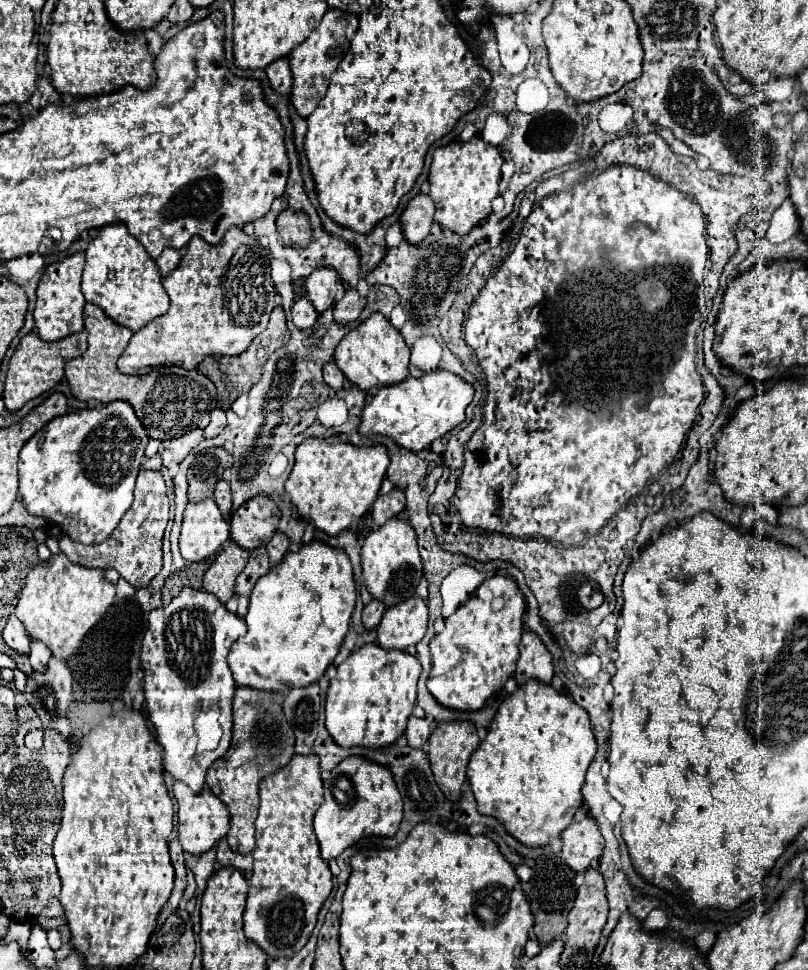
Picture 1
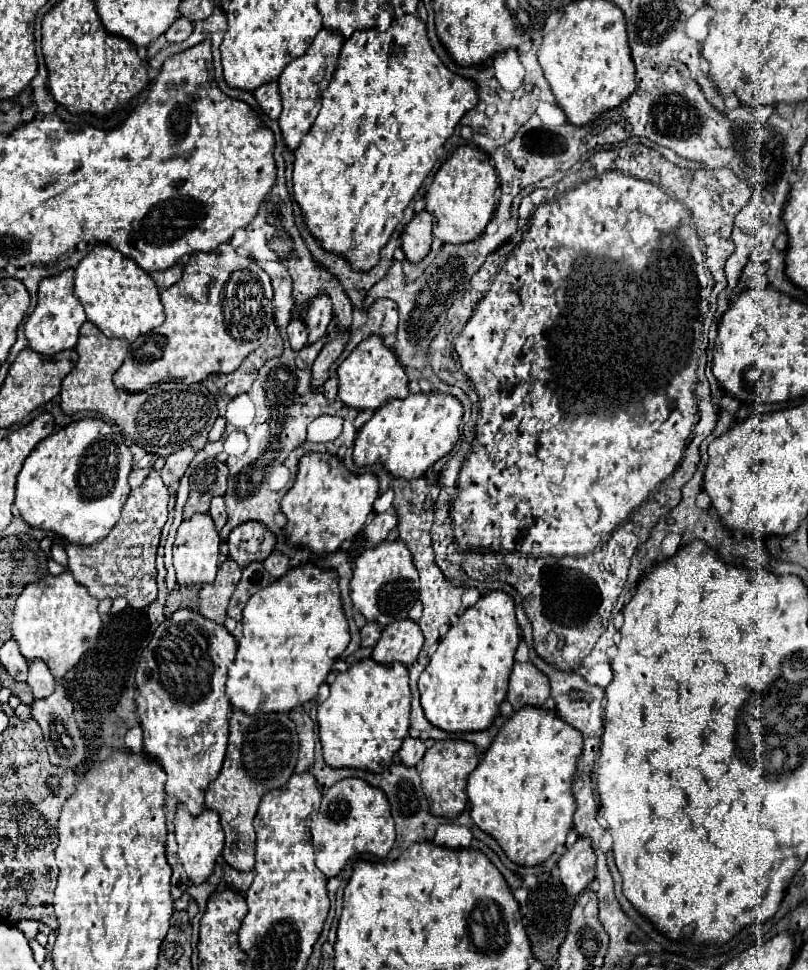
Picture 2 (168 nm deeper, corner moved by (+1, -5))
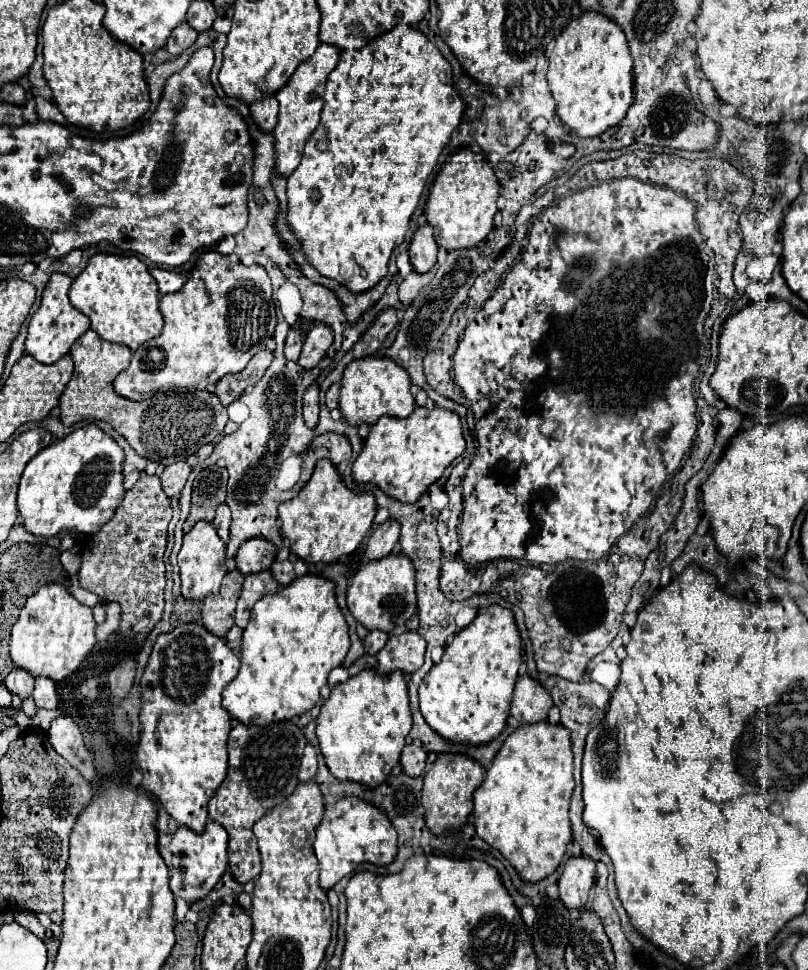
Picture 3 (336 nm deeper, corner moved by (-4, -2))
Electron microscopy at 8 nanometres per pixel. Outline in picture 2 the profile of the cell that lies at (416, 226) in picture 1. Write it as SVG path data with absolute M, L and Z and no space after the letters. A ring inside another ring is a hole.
M427 211L415 215L411 219L411 223L407 223L407 227L401 235L401 241L403 241L401 249L405 251L407 261L419 263L421 259L427 257L427 253L431 249L431 241L433 241L431 227L433 227L433 217Z

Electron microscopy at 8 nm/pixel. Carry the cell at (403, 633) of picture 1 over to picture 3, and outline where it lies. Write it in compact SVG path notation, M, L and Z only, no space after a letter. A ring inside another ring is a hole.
M402 632L388 638L386 646L378 652L378 672L390 674L400 670L404 674L416 672L424 664L426 640L418 632Z

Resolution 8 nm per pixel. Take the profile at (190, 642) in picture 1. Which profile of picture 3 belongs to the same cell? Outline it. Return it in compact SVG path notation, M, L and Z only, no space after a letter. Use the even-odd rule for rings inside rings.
M182 622L172 632L160 634L148 664L142 674L140 690L142 690L142 738L138 746L138 764L144 772L142 786L152 792L160 806L178 822L192 830L202 832L208 822L208 802L220 782L226 778L228 770L228 754L226 740L232 730L230 714L222 706L222 690L230 680L236 678L240 668L240 658L226 644L224 638L208 632L198 622Z

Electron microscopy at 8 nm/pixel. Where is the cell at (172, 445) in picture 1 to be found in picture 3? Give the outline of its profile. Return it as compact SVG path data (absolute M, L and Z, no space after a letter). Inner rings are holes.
M178 460L170 466L166 466L166 470L162 472L162 490L172 498L176 496L178 492L182 492L186 480L190 476L190 466L184 462L184 460Z

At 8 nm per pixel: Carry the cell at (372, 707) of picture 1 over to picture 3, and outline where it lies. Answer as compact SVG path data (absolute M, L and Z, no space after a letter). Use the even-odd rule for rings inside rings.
M362 670L346 682L334 686L332 694L320 708L316 736L324 762L340 780L354 780L368 788L388 778L400 760L406 736L412 728L408 686L402 672L378 674Z

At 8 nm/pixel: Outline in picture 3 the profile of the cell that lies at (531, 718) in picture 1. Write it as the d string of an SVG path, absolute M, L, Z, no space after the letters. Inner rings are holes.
M536 722L516 728L494 756L486 770L484 782L474 792L474 826L476 834L490 846L498 848L506 860L518 870L526 882L538 882L550 876L566 854L566 846L572 840L568 806L574 790L572 780L572 742L570 730L560 724Z

